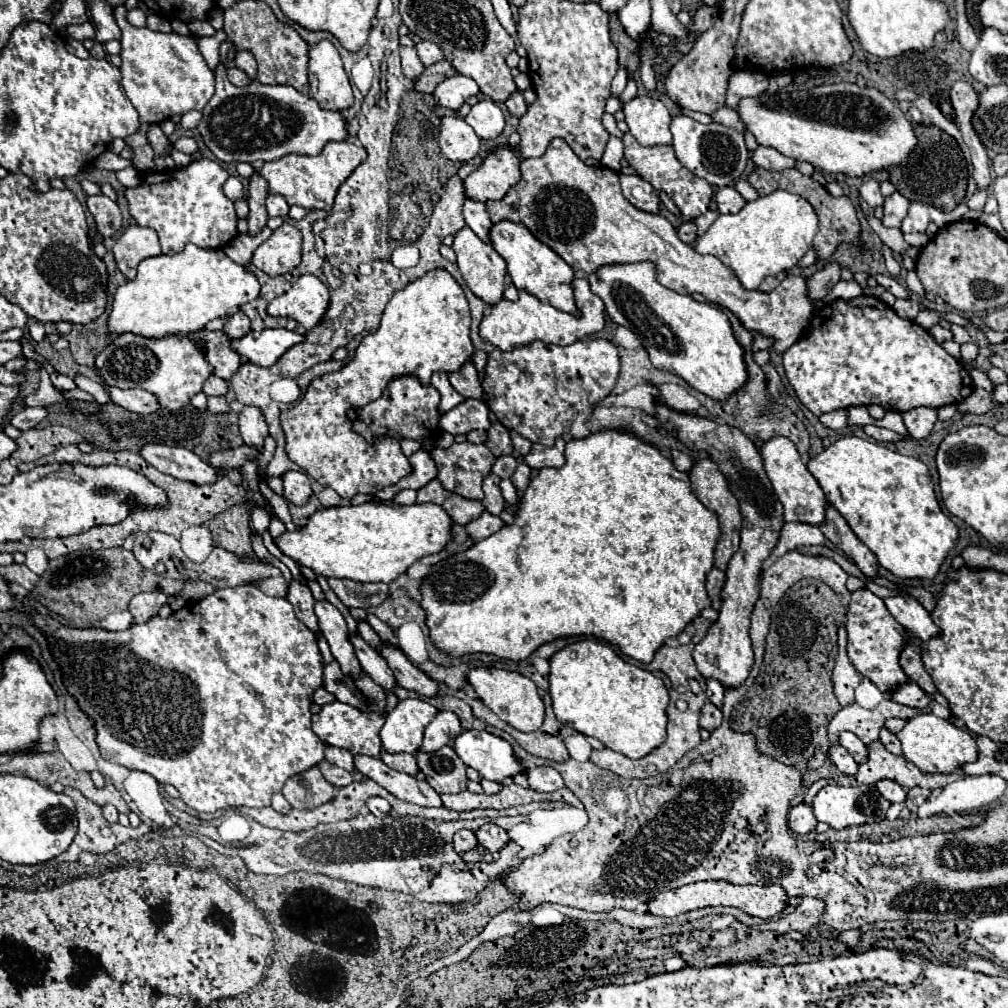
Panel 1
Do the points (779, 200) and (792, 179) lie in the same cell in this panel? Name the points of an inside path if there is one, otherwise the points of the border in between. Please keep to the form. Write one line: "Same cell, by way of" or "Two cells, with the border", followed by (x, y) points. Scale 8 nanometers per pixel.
Two cells, with the border (759, 196), (766, 196), (775, 190), (781, 189), (803, 196), (805, 200), (808, 200), (818, 216), (818, 232), (813, 240), (813, 247)

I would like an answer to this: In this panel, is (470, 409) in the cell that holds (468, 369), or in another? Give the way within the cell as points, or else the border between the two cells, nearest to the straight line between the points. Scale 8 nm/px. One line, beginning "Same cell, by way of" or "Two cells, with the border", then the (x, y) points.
Two cells, with the border (466, 399), (483, 399)

